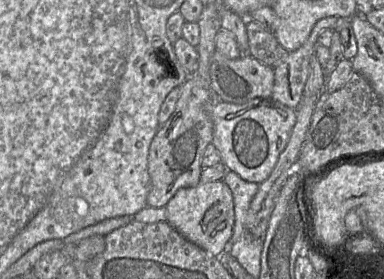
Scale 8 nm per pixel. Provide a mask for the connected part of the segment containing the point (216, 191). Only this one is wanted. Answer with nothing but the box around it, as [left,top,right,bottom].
[165,180,235,257]

